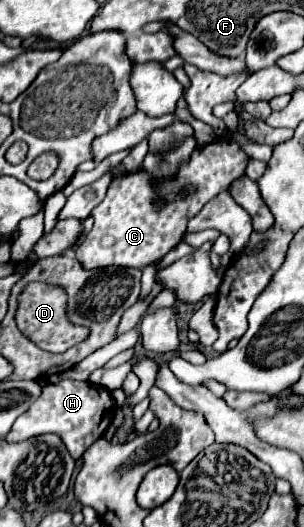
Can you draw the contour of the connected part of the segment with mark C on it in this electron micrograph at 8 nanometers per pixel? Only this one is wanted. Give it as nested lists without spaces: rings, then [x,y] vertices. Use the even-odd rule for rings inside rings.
[[[225,132],[209,144],[197,146],[191,158],[179,164],[179,172],[171,180],[157,184],[159,192],[155,192],[155,184],[147,178],[143,168],[117,176],[111,182],[105,200],[91,212],[93,230],[77,248],[77,262],[81,262],[85,270],[103,266],[145,268],[163,258],[183,240],[189,220],[197,216],[211,198],[227,192],[229,186],[245,174],[249,160],[243,146]]]

